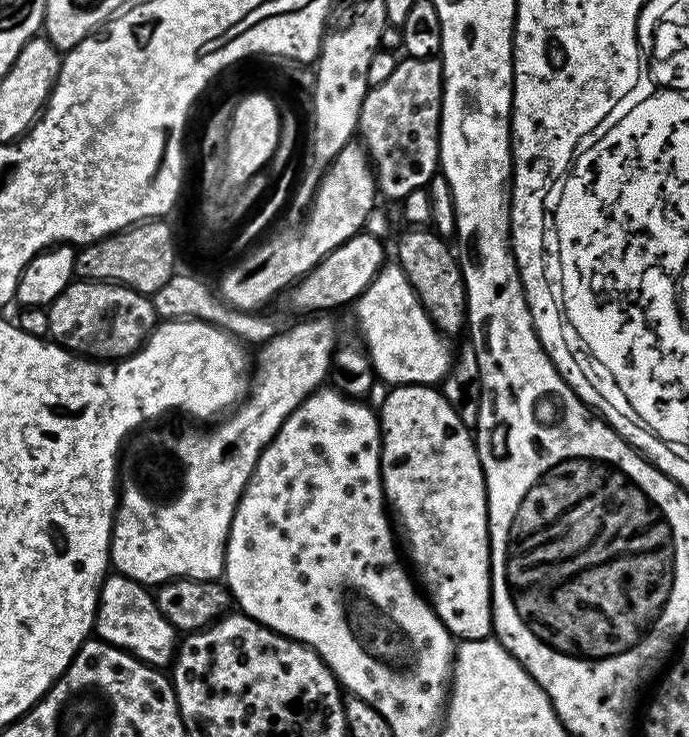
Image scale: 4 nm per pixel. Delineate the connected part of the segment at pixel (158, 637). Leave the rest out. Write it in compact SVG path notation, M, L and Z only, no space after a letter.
M119 574L109 575L100 585L94 632L106 644L123 649L151 666L164 666L162 664L168 659L171 661L178 648L178 629L164 617L153 593L138 581Z

